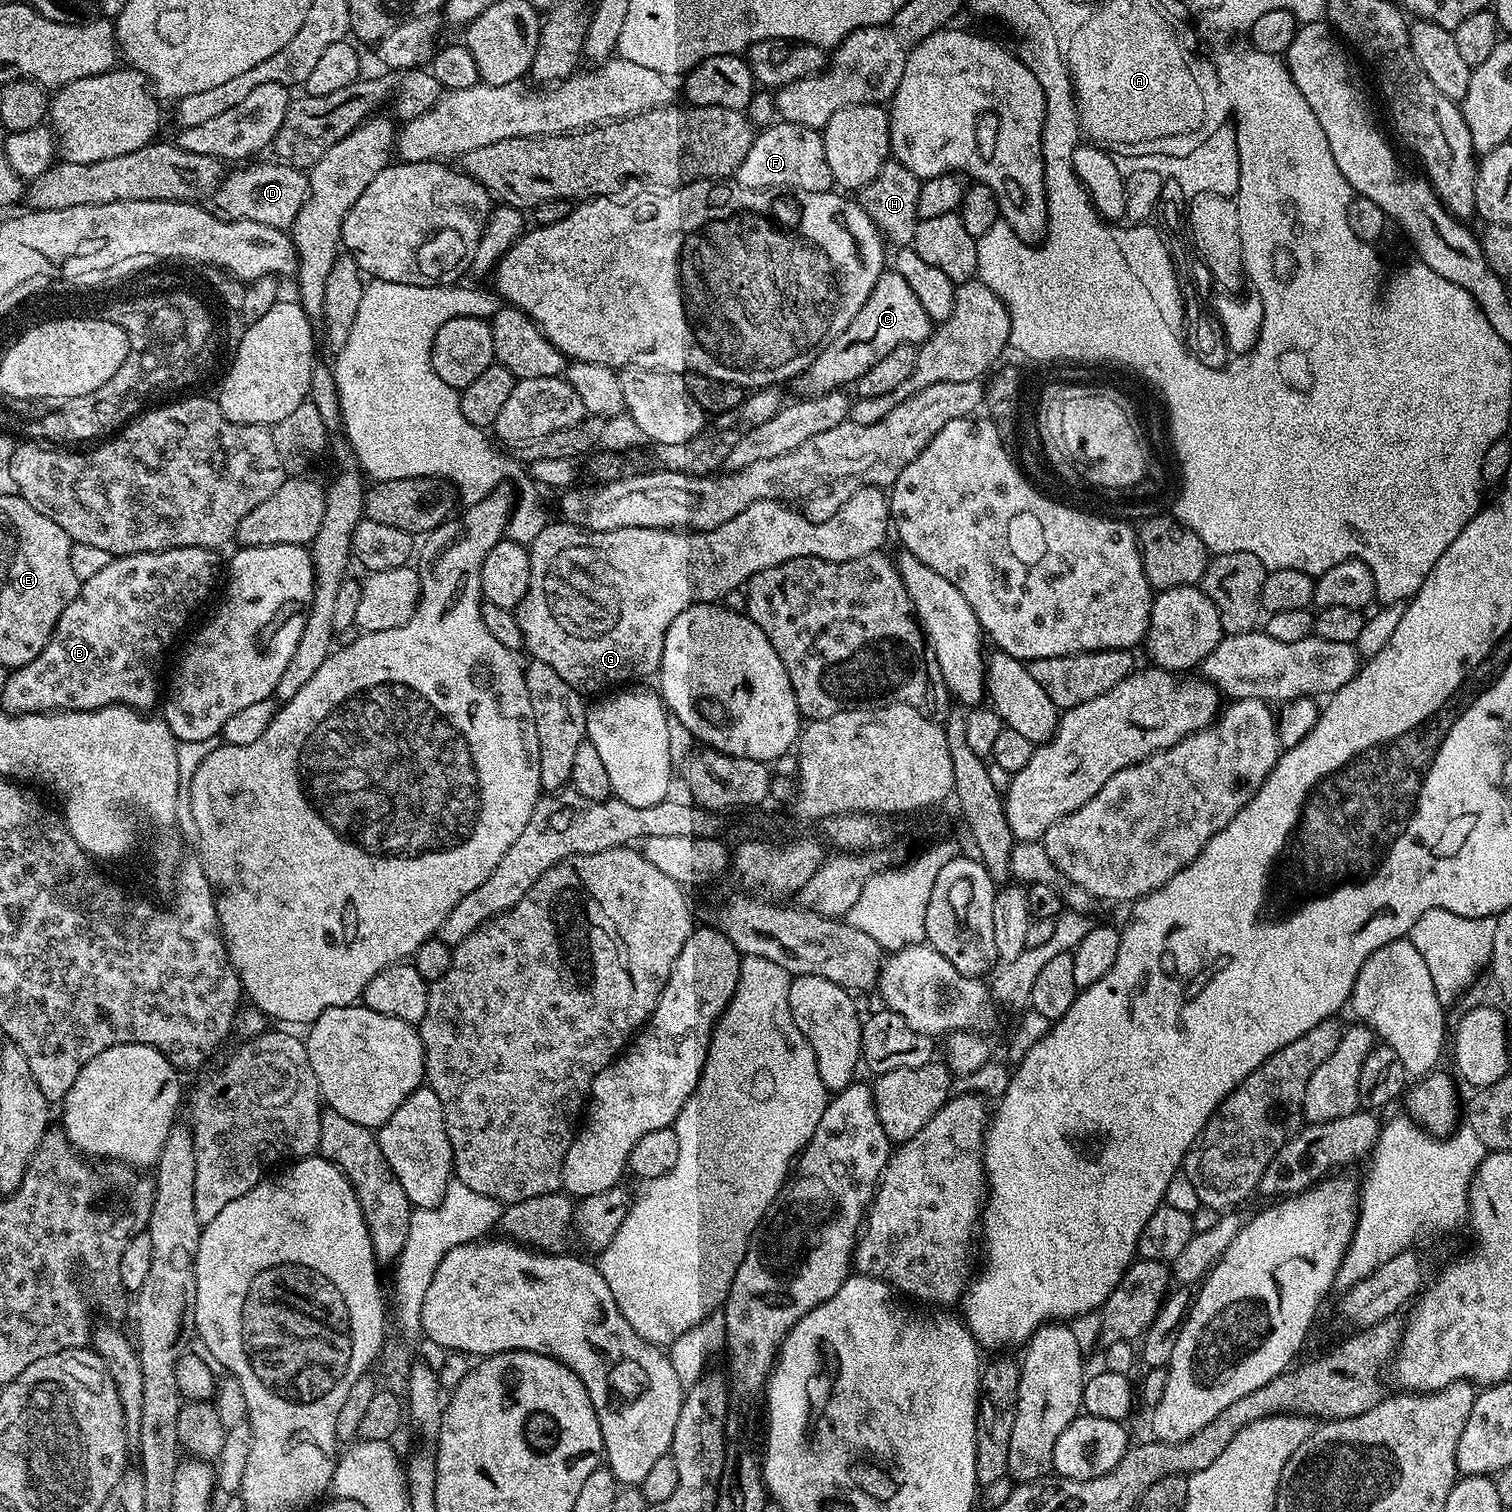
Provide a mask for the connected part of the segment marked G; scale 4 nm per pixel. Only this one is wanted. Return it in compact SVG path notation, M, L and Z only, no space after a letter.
M865 486L856 489L847 497L848 501L837 510L833 516L825 518L821 524L815 524L807 520L800 512L791 512L791 507L775 500L759 500L746 510L742 510L730 522L722 522L709 532L694 532L691 530L677 530L674 528L615 528L605 532L589 532L581 530L576 524L567 522L549 522L544 527L542 534L534 538L534 542L528 548L530 554L530 586L528 593L522 598L522 602L515 608L516 624L520 628L520 636L524 640L524 648L527 655L534 660L546 662L546 666L554 666L554 671L570 682L572 688L577 688L582 694L588 692L600 692L611 689L613 686L624 686L629 682L644 682L647 676L655 677L660 670L662 662L662 646L666 642L666 630L682 610L686 610L691 604L710 604L723 601L723 596L728 596L736 587L747 585L751 576L762 570L770 570L770 566L778 566L782 562L790 562L799 556L813 556L830 562L850 562L854 558L862 558L862 554L881 551L885 546L884 539L890 536L890 500L885 489L880 486Z

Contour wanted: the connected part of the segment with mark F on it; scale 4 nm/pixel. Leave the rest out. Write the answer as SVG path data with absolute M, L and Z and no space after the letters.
M777 122L753 135L750 150L746 158L742 158L742 166L735 173L734 180L747 188L831 192L834 181L829 170L824 137L817 129Z

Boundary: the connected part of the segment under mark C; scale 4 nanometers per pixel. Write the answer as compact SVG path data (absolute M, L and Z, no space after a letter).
M885 270L878 278L878 282L874 284L874 290L870 294L866 306L862 306L862 310L858 310L854 322L850 322L850 326L846 326L846 330L842 330L842 334L838 334L838 338L828 340L825 348L816 352L816 361L810 365L808 371L795 377L794 385L796 384L797 390L800 391L797 393L804 398L823 396L826 392L834 392L845 386L855 385L856 380L862 378L862 374L866 374L866 370L870 370L870 366L875 366L885 354L890 354L890 350L894 350L894 346L903 344L919 346L933 331L932 320L926 314L926 310L922 308L922 302L918 302L914 290L910 290L906 278L902 278L902 274L898 274L895 270Z

